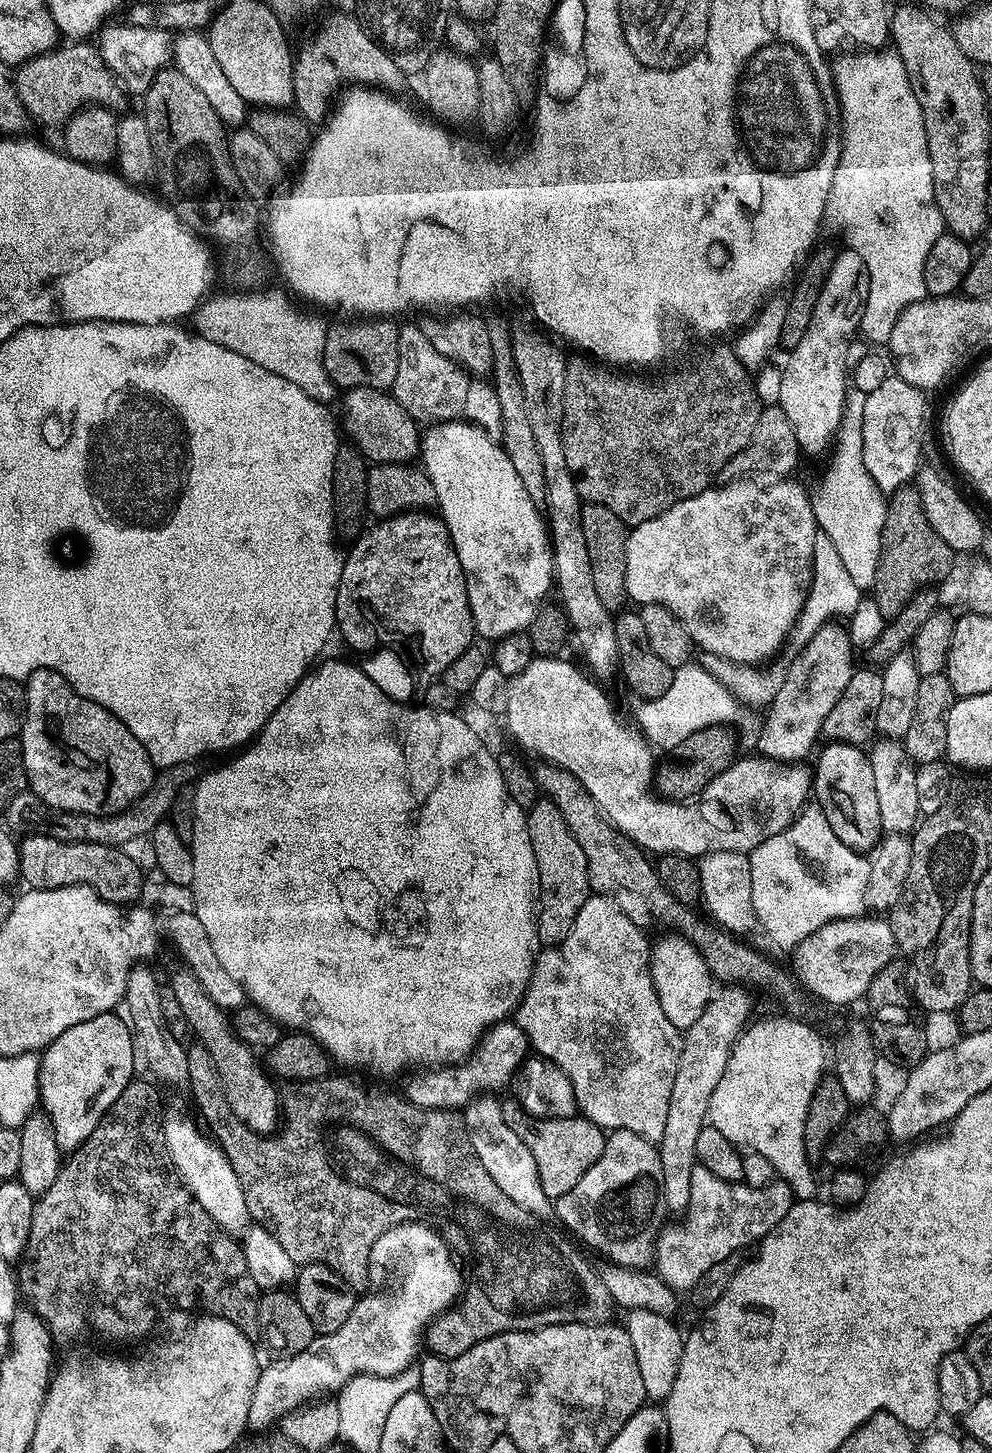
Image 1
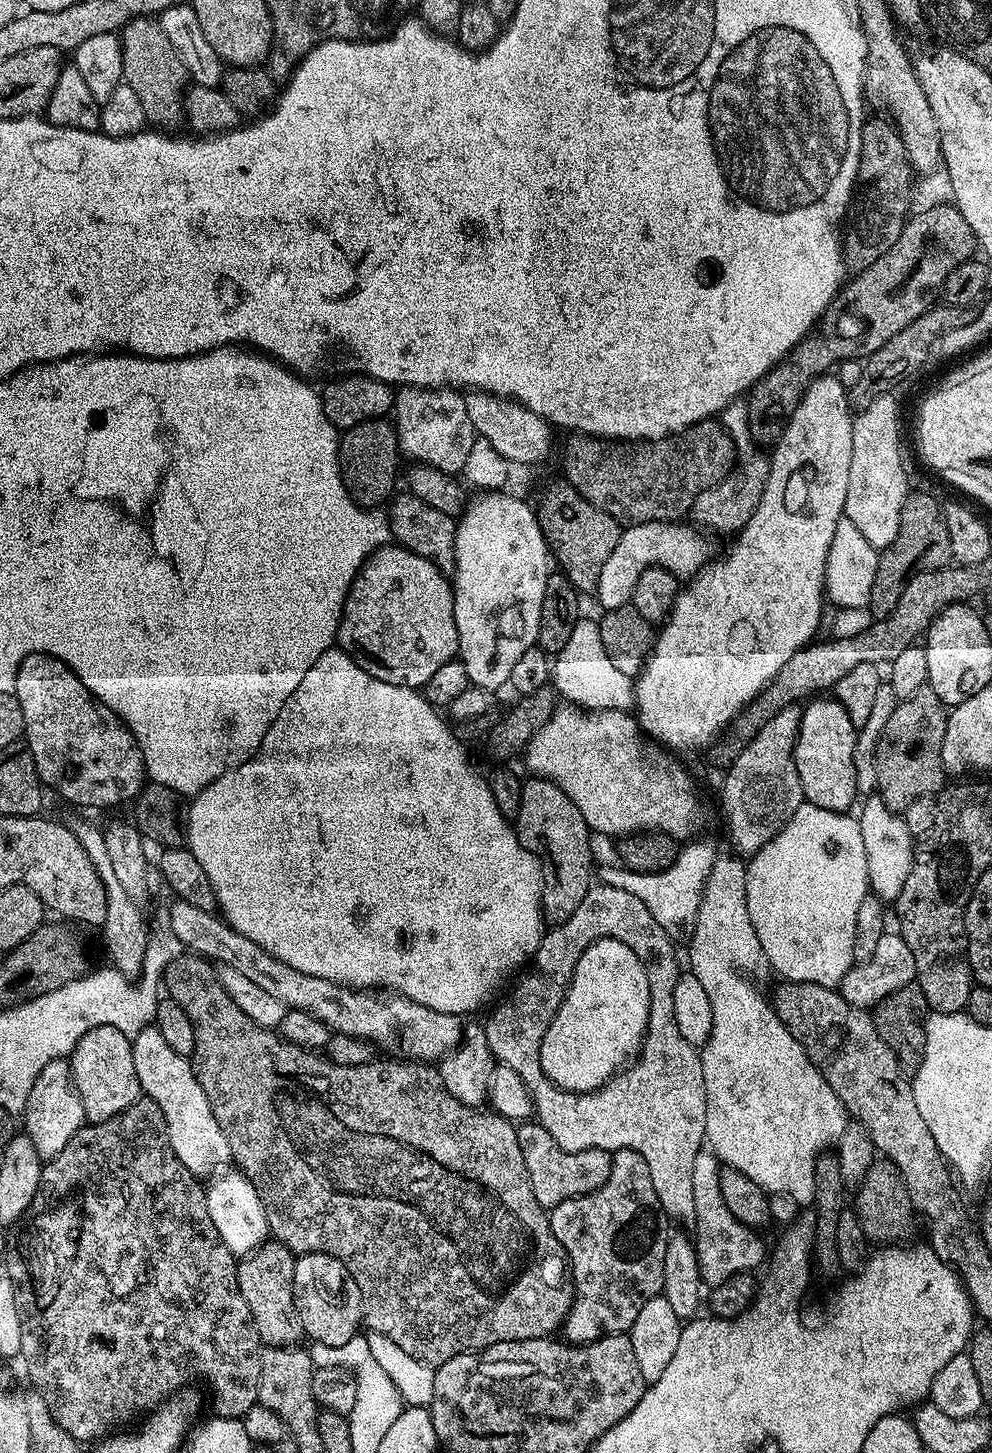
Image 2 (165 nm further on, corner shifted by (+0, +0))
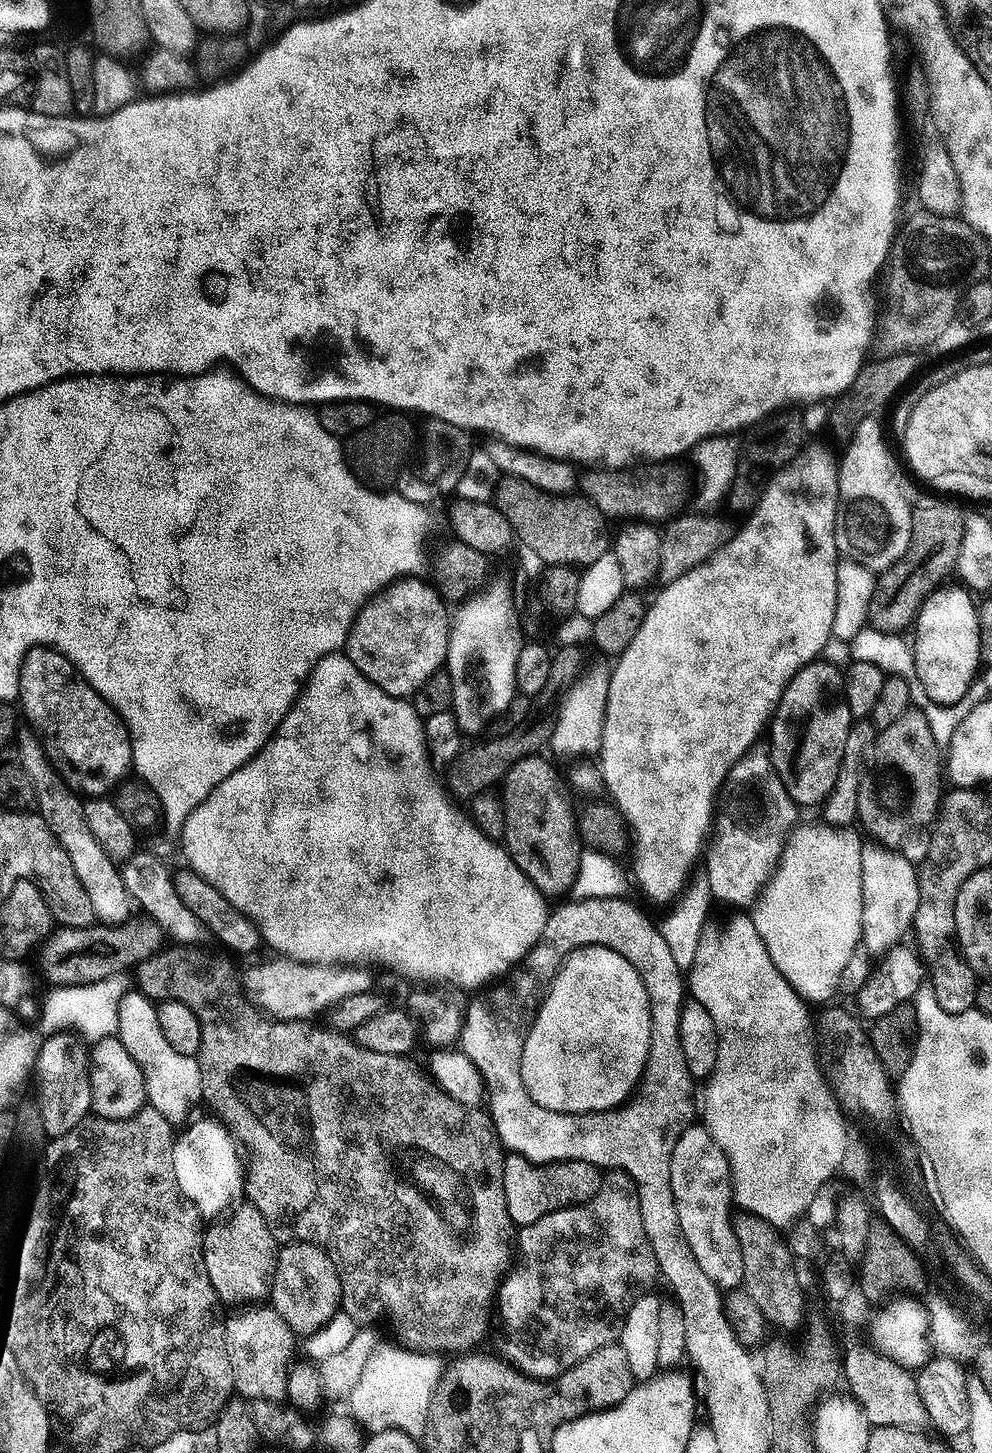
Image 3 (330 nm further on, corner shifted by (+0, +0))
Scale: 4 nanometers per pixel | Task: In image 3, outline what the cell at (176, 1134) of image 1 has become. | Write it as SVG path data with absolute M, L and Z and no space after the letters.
M139 990L124 993L118 1006L116 1035L119 1036L122 1046L130 1050L130 1056L138 1062L144 1074L144 1081L148 1086L148 1104L158 1109L172 1125L183 1125L189 1119L188 1111L196 1103L201 1103L204 1095L199 1059L174 1050L170 1038L166 1038L166 1034L162 1032L162 1022L158 1020L156 1004Z

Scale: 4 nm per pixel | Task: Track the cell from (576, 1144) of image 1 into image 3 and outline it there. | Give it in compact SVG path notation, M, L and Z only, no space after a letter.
M515 1154L504 1158L504 1208L516 1226L538 1222L551 1212L573 1208L593 1200L605 1187L601 1169L581 1160L558 1160L554 1164L534 1164L525 1156Z

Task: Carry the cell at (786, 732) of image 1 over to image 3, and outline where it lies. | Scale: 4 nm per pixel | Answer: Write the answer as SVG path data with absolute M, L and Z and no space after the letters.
M764 750L747 752L732 768L726 788L727 792L729 791L728 801L725 804L723 801L722 811L714 820L714 836L717 836L720 841L717 842L712 857L710 857L711 852L707 857L709 860L706 883L713 901L721 900L722 903L736 908L732 910L748 910L760 900L769 881L775 875L776 868L780 865L780 855L784 853L784 846L797 823L798 806L790 798L782 778L774 770L772 759Z

